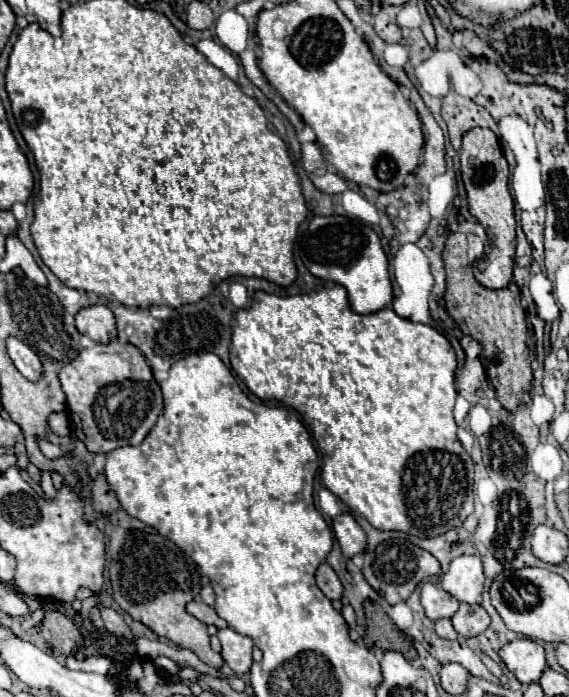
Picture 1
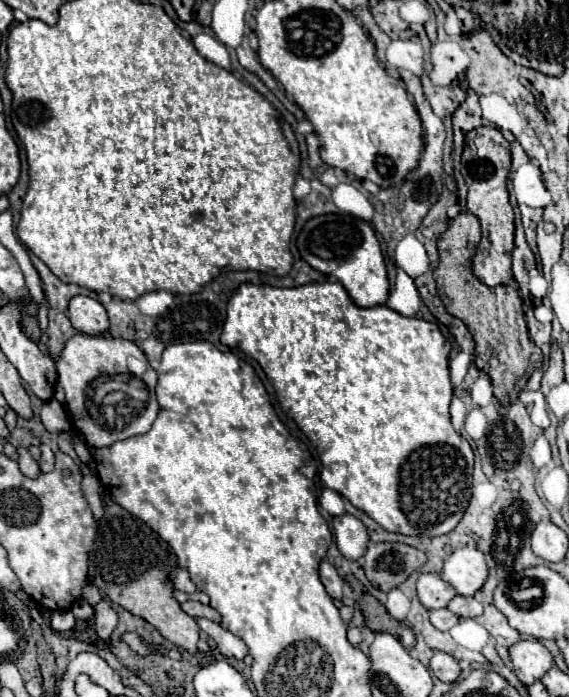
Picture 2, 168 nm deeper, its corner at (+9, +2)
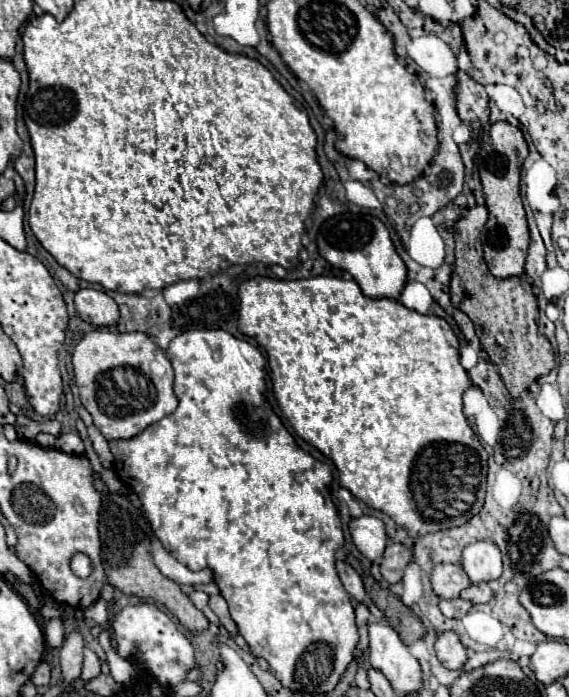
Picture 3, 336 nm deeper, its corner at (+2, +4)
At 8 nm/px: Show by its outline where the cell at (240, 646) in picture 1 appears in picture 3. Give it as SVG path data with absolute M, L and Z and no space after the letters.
M192 591L190 593L190 599L194 601L194 605L200 609L200 611L204 611L204 615L208 617L208 621L210 623L216 623L218 625L218 617L210 611L210 607L208 607L208 593L204 593L204 591Z

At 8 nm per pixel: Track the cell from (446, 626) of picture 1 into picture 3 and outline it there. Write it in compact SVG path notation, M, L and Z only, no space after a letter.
M440 599L440 611L446 615L446 617L462 617L468 613L468 609L472 607L472 603L466 603L464 599Z

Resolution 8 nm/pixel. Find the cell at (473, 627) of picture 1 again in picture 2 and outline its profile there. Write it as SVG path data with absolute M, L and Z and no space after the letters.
M461 595L453 597L447 609L451 609L451 613L455 613L457 617L465 617L465 619L475 619L483 613L483 605L475 597L461 597Z

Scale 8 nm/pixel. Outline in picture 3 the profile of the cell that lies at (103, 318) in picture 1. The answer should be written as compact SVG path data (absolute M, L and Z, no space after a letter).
M78 289L74 295L74 305L80 319L94 327L114 327L120 319L116 301L104 291Z

